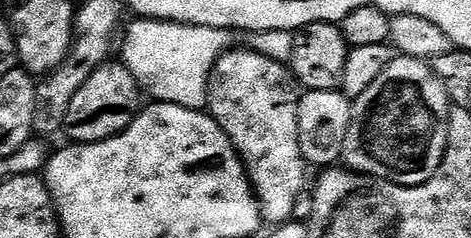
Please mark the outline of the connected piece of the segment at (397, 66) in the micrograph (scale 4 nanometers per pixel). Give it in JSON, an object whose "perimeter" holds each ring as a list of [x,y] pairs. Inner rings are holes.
{"perimeter":[[[397,56],[387,65],[385,72],[361,92],[351,104],[351,119],[345,132],[342,165],[346,169],[369,178],[380,178],[403,186],[423,186],[443,163],[447,147],[447,111],[449,99],[445,84],[432,72],[422,58]]]}

